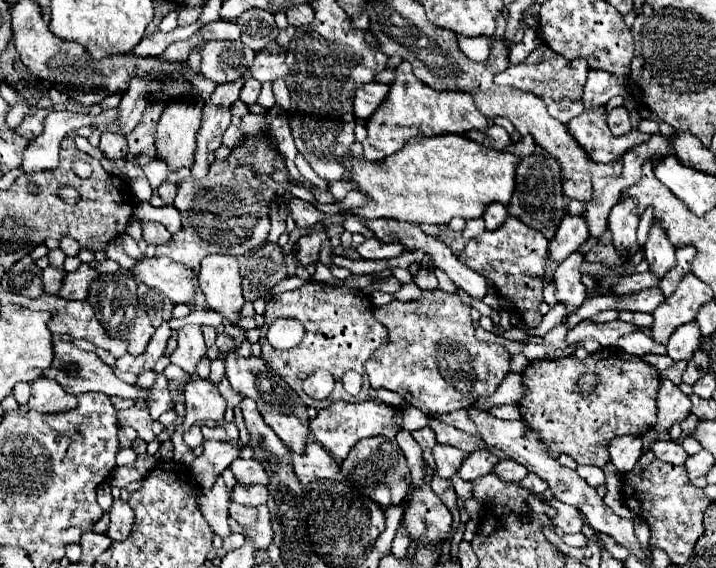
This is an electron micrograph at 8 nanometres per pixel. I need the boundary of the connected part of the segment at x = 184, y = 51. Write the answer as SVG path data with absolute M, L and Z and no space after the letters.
M199 32L193 34L189 40L185 42L175 42L171 44L163 54L161 54L161 62L187 62L189 54L191 54L191 48L193 46L203 46L205 42L199 42Z

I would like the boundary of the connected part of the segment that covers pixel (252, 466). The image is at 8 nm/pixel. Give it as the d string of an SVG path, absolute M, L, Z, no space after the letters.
M237 458L235 462L231 462L231 472L235 476L235 480L243 486L253 486L253 484L265 484L267 482L267 472L263 470L263 466L259 466L259 462L255 460L245 460L245 458Z

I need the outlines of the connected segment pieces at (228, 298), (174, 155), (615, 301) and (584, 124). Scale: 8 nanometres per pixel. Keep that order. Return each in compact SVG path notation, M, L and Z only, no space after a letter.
M221 254L207 256L201 260L197 278L211 310L219 312L229 322L237 322L239 310L245 304L245 298L241 294L241 274L237 258Z
M171 102L165 106L163 116L157 124L157 158L167 164L169 170L179 170L191 166L191 158L195 158L195 134L199 130L199 118L203 112L203 102L199 106L187 106L187 102Z
M657 286L653 288L645 288L641 292L635 294L623 294L623 296L597 296L597 298L587 298L583 302L583 306L569 316L567 326L573 329L577 324L583 321L583 318L593 316L595 312L603 312L603 310L631 310L631 312L653 312L661 302L663 302L663 294Z
M585 110L577 118L573 118L567 128L577 138L579 144L585 144L587 154L593 162L611 162L615 156L607 152L607 126L605 126L605 110Z

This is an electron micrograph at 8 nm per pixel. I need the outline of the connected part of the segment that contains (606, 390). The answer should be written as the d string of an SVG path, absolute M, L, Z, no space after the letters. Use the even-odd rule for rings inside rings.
M601 348L585 360L577 360L575 356L533 360L521 376L525 386L525 394L519 400L521 420L539 436L551 458L567 454L577 464L603 466L609 462L607 442L611 438L619 434L643 436L655 426L655 398L661 384L659 372L621 348ZM583 374L595 374L599 378L587 396L579 390L579 378Z

